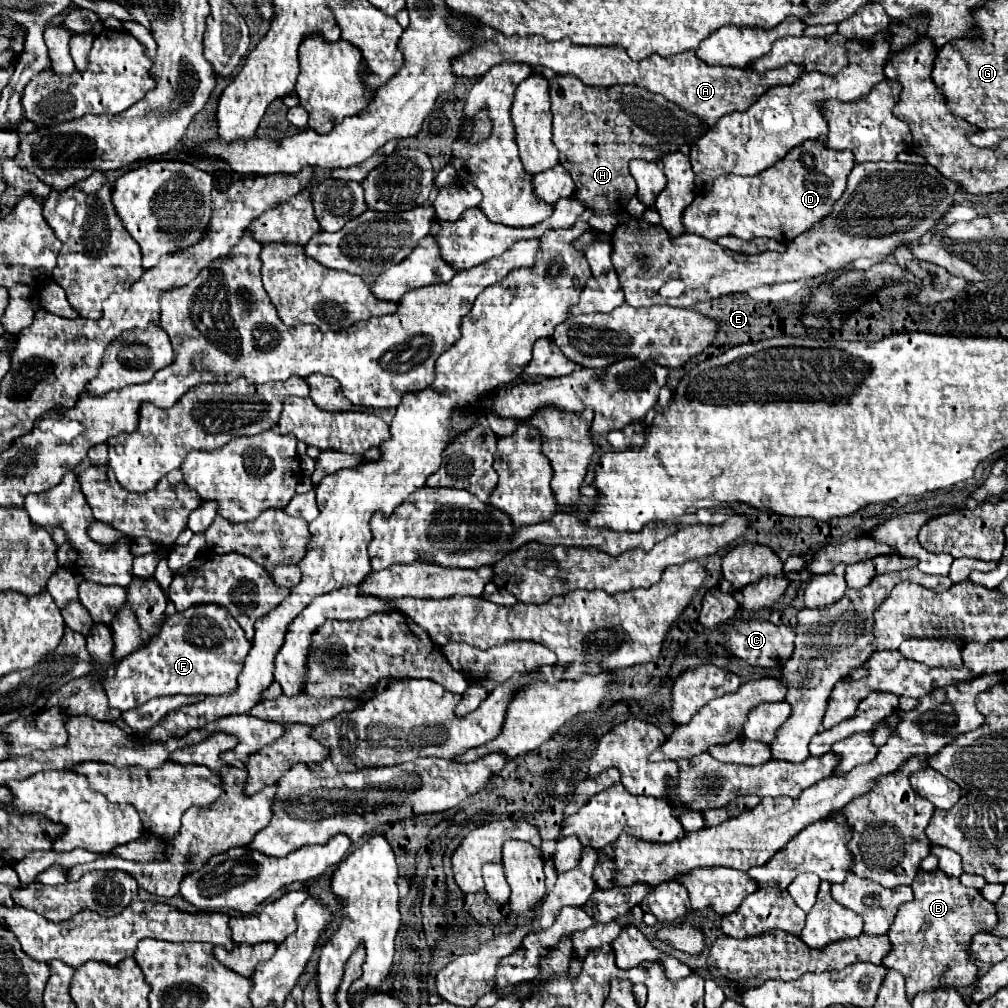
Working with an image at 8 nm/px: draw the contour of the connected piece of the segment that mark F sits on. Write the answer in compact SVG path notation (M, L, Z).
M200 604L184 612L176 612L166 618L160 634L138 652L130 654L118 662L116 672L106 678L104 690L108 694L108 704L120 712L134 710L158 696L170 694L228 694L236 690L236 678L244 666L244 658L250 650L250 642L244 636L244 630L230 616L230 612L218 604Z

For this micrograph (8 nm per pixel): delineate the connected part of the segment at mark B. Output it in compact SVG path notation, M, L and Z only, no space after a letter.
M920 870L916 882L912 882L912 890L914 900L898 906L898 914L886 934L892 950L884 956L882 964L904 976L908 998L914 998L920 990L934 990L938 986L972 986L976 980L976 966L968 958L966 944L972 934L980 930L988 932L996 926L994 904L984 900L978 890L962 886L958 878L940 874L940 870Z

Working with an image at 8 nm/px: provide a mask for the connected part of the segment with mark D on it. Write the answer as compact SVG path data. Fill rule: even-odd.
M804 142L764 170L764 174L724 174L716 178L712 190L696 196L686 208L682 222L688 232L708 240L718 240L720 236L738 236L744 240L766 236L778 242L792 242L792 238L810 230L832 212L834 202L846 190L852 166L852 152L824 150L822 142Z

